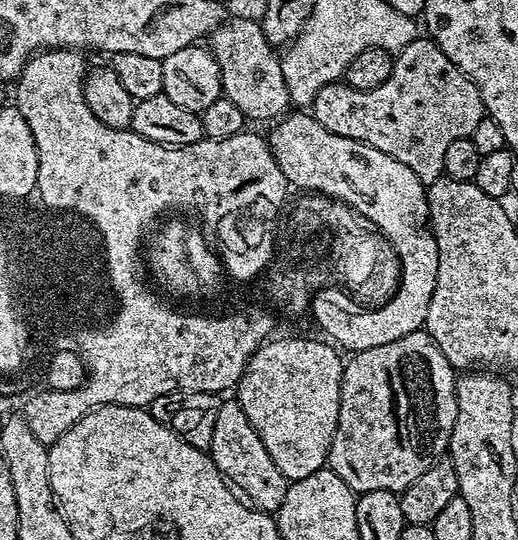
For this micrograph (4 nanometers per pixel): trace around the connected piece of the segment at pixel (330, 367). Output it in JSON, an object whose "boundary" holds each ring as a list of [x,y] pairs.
{"boundary":[[[269,338],[260,346],[250,357],[250,361],[246,365],[246,369],[242,373],[240,382],[234,388],[234,398],[237,403],[242,405],[242,409],[246,412],[246,417],[250,417],[250,425],[254,425],[254,433],[258,433],[258,437],[262,437],[262,445],[266,445],[266,453],[270,453],[270,458],[274,460],[274,465],[278,465],[278,469],[290,481],[301,479],[302,477],[310,477],[310,473],[325,470],[328,462],[328,450],[334,441],[334,433],[338,425],[338,409],[340,408],[340,386],[342,385],[342,377],[344,376],[345,360],[340,359],[341,352],[337,350],[331,342],[320,339],[276,339]]]}

